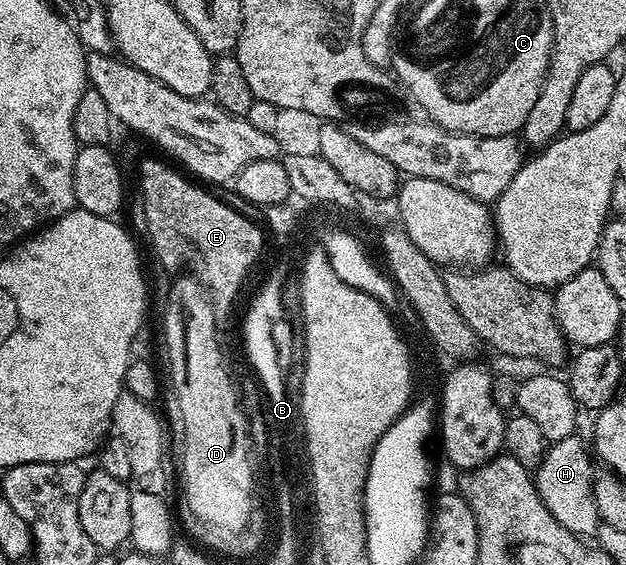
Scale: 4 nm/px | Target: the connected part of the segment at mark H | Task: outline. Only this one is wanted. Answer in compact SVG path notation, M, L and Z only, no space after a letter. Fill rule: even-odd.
M579 436L550 443L547 455L541 460L539 469L534 471L535 487L549 512L570 534L588 536L601 526L597 500L595 499L595 482L597 472L591 468L592 455L583 447Z

